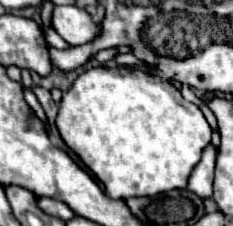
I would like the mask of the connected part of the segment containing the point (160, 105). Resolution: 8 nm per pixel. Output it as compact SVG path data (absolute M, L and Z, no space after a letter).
M96 66L82 72L62 96L56 128L68 148L74 150L104 184L104 190L110 198L156 196L168 190L186 188L190 172L200 162L202 150L212 138L212 128L202 110L184 100L180 90L170 80L128 66Z

